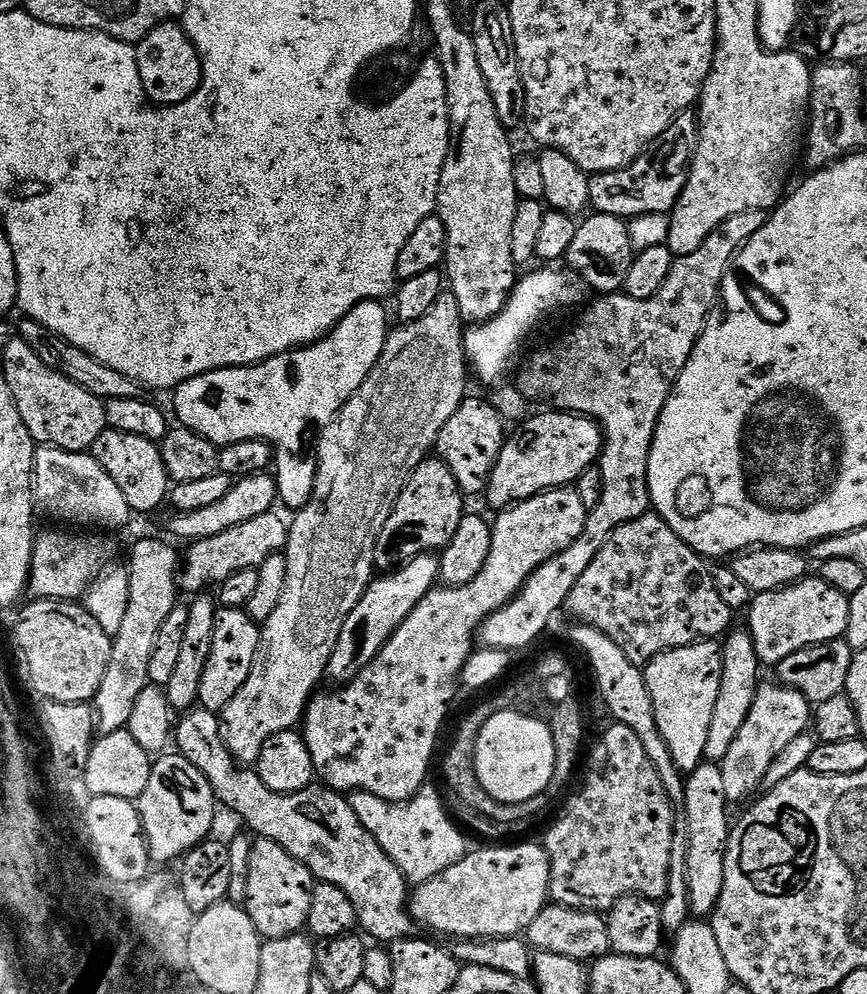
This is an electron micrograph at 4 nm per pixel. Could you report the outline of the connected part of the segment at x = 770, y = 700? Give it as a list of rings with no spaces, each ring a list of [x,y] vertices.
[[[779,682],[761,683],[757,687],[754,706],[750,706],[750,714],[746,722],[742,722],[742,730],[738,730],[738,738],[730,742],[730,750],[719,765],[718,779],[726,782],[729,801],[744,800],[756,787],[761,787],[764,772],[776,756],[782,754],[790,742],[794,742],[794,738],[809,731],[813,716],[813,705],[799,690],[785,687]]]

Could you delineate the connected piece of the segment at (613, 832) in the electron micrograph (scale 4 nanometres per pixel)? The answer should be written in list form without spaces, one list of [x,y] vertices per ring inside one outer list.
[[[613,723],[611,727],[588,760],[588,773],[584,776],[580,793],[569,798],[564,813],[542,837],[550,858],[549,897],[567,908],[601,914],[607,913],[623,896],[643,896],[645,900],[657,902],[664,899],[674,831],[674,805],[664,793],[664,787],[655,778],[644,780],[644,775],[649,775],[650,765],[642,750],[642,742],[638,742],[638,734],[625,724]]]

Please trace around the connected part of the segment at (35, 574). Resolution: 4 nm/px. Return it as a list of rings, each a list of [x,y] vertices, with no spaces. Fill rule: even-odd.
[[[79,531],[44,532],[35,537],[32,546],[32,565],[28,575],[29,597],[38,600],[66,600],[76,602],[87,593],[101,575],[113,563],[116,556],[116,544],[111,535],[79,536]]]

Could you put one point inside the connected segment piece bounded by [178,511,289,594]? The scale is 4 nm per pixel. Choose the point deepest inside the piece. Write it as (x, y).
(243, 548)

